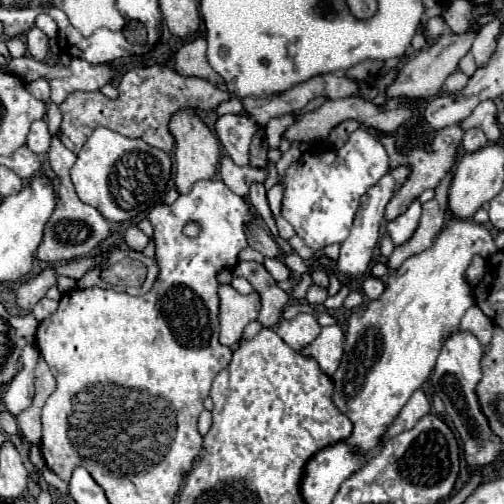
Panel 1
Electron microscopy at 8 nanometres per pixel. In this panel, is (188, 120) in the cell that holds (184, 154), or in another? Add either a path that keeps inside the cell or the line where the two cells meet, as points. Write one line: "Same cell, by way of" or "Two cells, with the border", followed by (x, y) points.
Same cell, by way of (180, 137)

